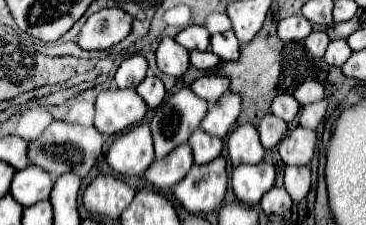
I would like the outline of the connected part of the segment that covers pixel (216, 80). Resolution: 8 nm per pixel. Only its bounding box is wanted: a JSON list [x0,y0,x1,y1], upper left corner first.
[191,75,229,103]

